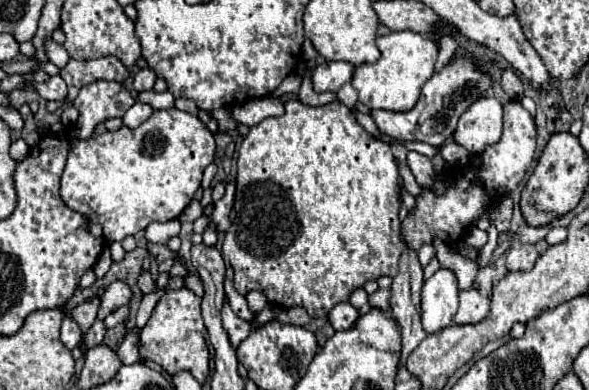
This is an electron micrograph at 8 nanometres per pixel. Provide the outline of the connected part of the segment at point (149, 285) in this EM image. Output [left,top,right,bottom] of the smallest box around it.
[138,272,156,294]

